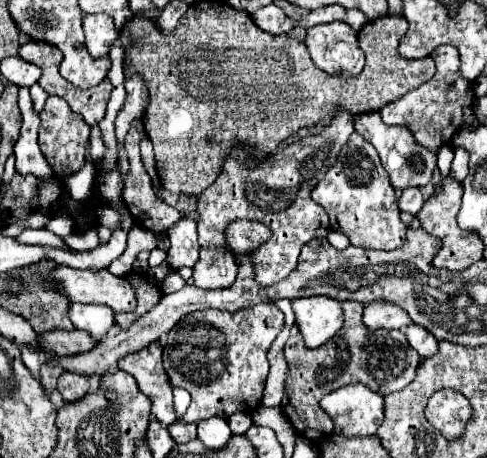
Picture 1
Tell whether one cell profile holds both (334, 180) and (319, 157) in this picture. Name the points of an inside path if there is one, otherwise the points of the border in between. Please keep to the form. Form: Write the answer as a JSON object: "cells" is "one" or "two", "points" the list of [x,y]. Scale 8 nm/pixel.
{"cells":"two","points":[[311,195],[312,190],[319,184],[319,181],[335,165],[335,161],[337,161],[337,157],[344,145]]}

